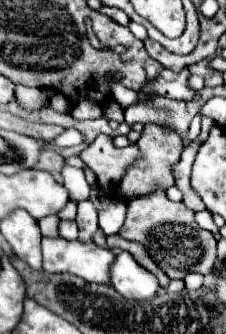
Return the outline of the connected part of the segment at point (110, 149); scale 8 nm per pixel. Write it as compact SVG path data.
M97 135L95 141L87 149L83 149L79 157L87 167L95 171L97 185L103 189L105 197L113 197L127 167L135 165L141 159L141 151L137 143L117 149L113 147L109 135Z

